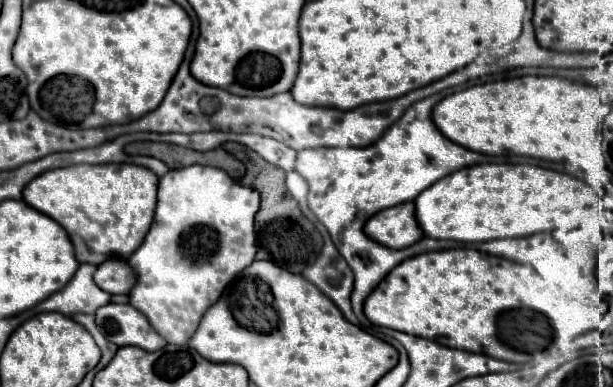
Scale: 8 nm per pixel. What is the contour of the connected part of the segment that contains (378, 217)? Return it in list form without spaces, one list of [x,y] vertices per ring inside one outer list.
[[[405,202],[377,212],[365,224],[365,234],[377,244],[393,250],[401,250],[419,242],[423,232],[415,220],[415,204]]]

